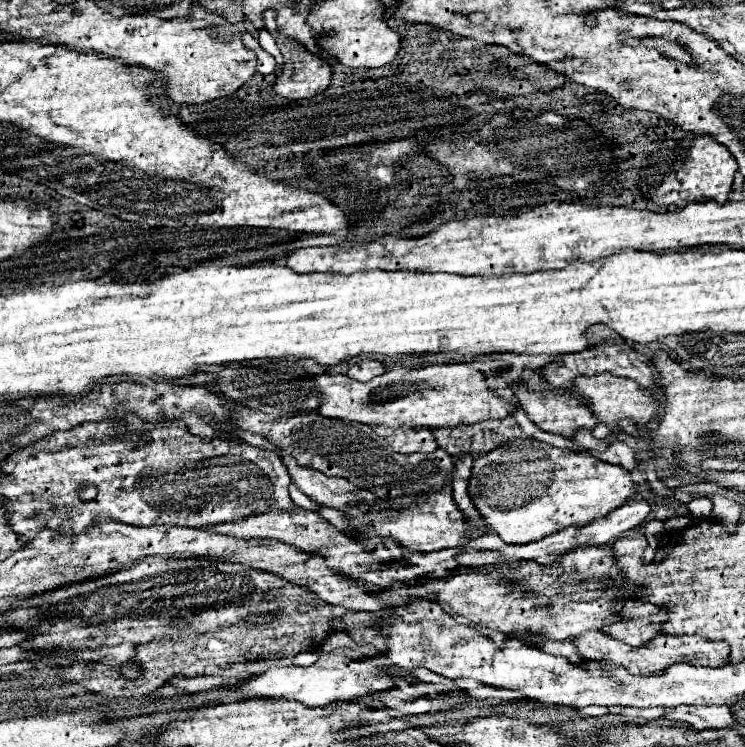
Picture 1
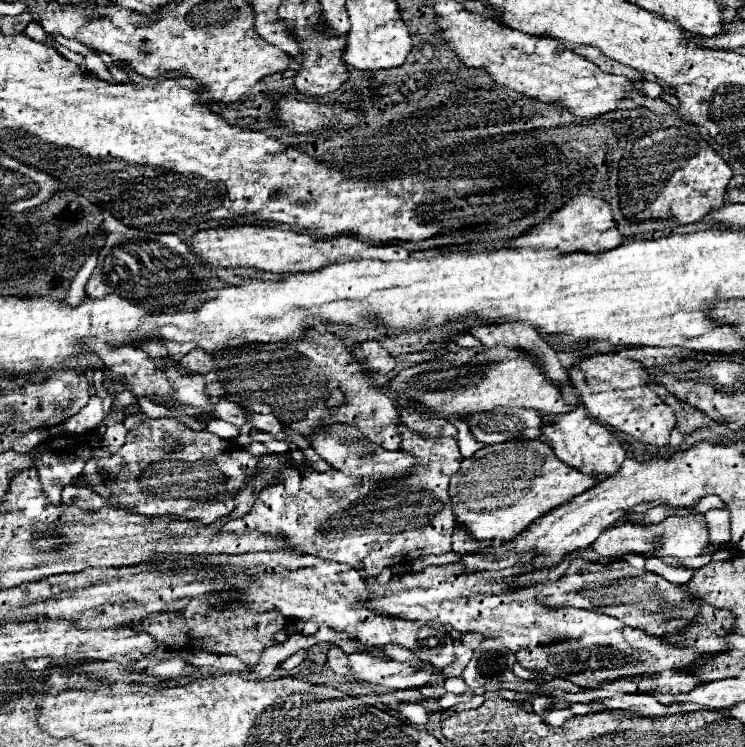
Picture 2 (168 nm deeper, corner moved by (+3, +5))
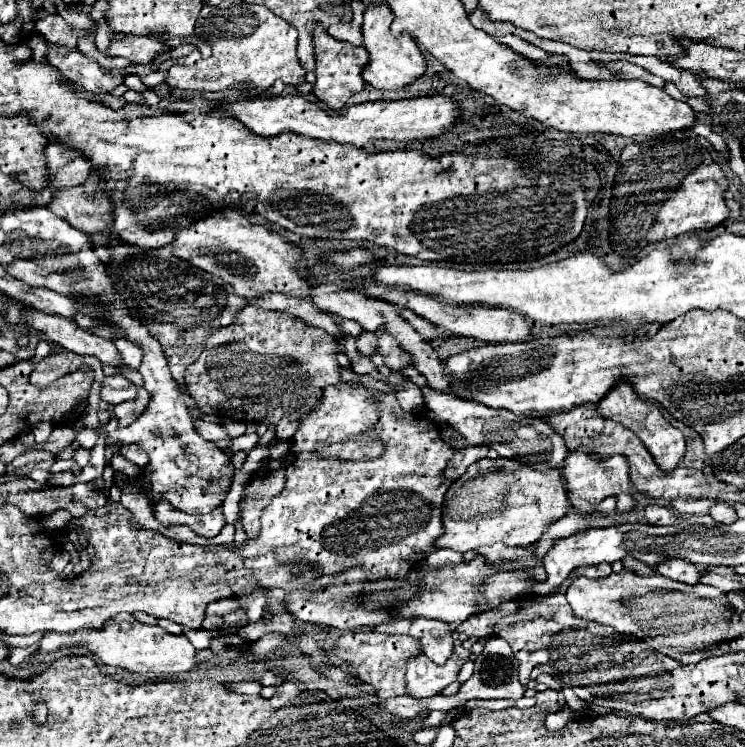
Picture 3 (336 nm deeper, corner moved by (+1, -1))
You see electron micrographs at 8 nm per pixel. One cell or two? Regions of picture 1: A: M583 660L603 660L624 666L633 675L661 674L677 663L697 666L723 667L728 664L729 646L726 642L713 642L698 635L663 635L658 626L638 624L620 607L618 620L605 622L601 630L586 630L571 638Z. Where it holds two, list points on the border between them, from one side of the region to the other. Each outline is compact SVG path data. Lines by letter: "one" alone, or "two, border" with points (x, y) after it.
A: two, border (601, 630), (633, 646), (644, 644), (660, 632)

